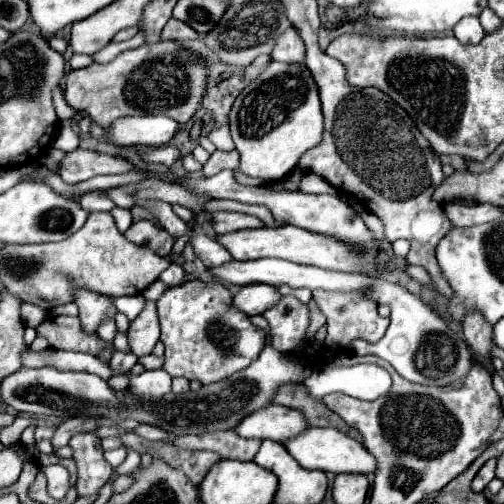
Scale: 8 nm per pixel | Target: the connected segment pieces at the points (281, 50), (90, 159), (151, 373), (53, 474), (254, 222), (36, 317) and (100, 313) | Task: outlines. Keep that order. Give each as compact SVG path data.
M295 26L283 32L283 36L277 40L271 52L271 58L279 62L289 62L289 64L305 62L305 44L301 42L301 36Z
M71 150L59 164L59 176L67 184L77 184L99 174L121 174L131 170L133 164L121 156L109 156L89 150Z
M161 368L161 370L145 370L139 376L131 376L131 384L129 388L135 394L143 394L143 396L153 396L159 398L167 392L171 392L171 376Z
M45 466L48 492L56 500L61 500L69 490L69 472L65 466Z
M209 212L213 230L217 236L229 234L229 232L237 232L237 230L257 229L263 227L263 222L255 216L249 214L241 214L241 212Z
M23 304L21 306L21 318L27 326L39 326L45 318L47 318L47 312L41 310L39 306L35 304Z
M79 290L79 294L75 296L75 302L79 306L79 320L81 320L81 326L85 332L89 334L95 334L101 320L105 318L115 318L117 310L113 308L113 302L111 298L105 298L105 296L99 296L95 292L83 292Z

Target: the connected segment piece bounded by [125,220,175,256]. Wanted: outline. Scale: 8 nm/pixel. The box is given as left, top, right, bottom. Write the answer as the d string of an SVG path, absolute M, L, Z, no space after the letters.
M147 220L135 222L125 232L125 238L129 238L137 246L147 246L149 250L153 250L159 256L167 256L175 244L173 236L169 236L163 228L155 226L153 222L147 222Z

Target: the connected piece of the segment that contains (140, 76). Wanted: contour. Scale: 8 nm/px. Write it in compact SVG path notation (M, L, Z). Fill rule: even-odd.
M159 40L155 44L143 44L135 50L121 52L115 60L107 64L91 64L81 70L71 70L65 78L65 100L77 112L87 110L91 120L101 128L109 128L115 120L125 116L147 116L147 114L163 114L177 122L189 122L195 116L197 108L201 106L205 88L207 88L205 60L201 60L201 56L193 56L191 52L187 52L187 48L183 48L179 42Z

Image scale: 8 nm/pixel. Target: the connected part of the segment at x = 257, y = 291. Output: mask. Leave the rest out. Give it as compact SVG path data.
M249 284L249 286L243 286L235 294L233 306L247 312L247 316L255 316L255 314L263 314L267 308L273 308L279 298L281 298L281 294L277 292L275 286Z

